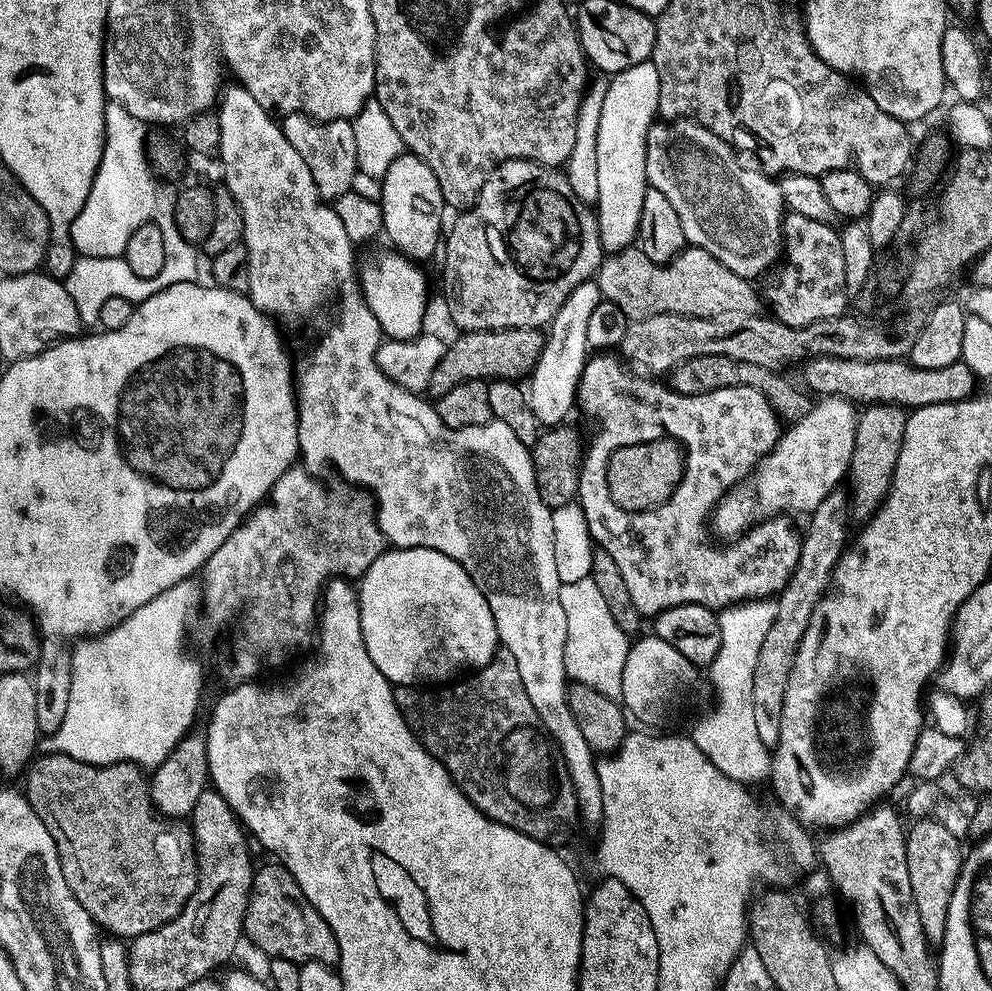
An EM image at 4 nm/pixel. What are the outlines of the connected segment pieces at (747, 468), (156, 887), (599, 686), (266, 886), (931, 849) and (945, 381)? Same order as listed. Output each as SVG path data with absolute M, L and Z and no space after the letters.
M592 354L587 357L581 372L580 384L576 390L577 399L590 400L590 402L612 402L610 410L620 412L620 418L622 418L622 424L620 424L622 438L636 440L628 444L634 444L634 446L656 444L664 440L664 432L666 432L666 442L672 442L676 434L686 444L692 446L690 470L684 482L680 484L680 490L676 492L676 496L670 500L670 504L662 506L662 510L656 508L656 512L648 510L646 516L628 518L624 512L616 512L612 506L606 506L604 510L598 512L596 504L586 502L584 517L592 535L593 545L599 551L610 554L610 558L614 558L614 566L618 566L622 574L622 582L626 582L630 602L634 602L634 606L644 618L655 618L667 608L683 604L701 604L713 610L723 610L732 607L733 604L745 604L747 600L766 600L775 597L788 585L788 580L794 574L800 557L801 537L784 521L787 519L780 518L775 522L757 523L743 536L720 546L724 548L715 548L708 541L708 536L710 537L712 509L716 507L717 502L731 488L747 481L761 458L768 455L780 441L782 435L780 416L767 398L750 386L726 386L722 390L687 396L681 392L671 391L667 383L660 383L664 382L656 378L637 376L615 355Z
M61 752L42 756L33 759L27 769L26 777L28 776L28 781L22 785L22 791L28 797L30 806L34 806L38 818L42 818L42 822L46 822L46 830L50 830L50 834L54 838L56 849L60 855L62 874L66 878L66 886L70 886L70 894L74 894L74 898L78 898L82 910L86 910L86 914L90 914L90 918L96 924L97 929L104 931L105 928L108 931L105 933L111 934L116 938L131 938L133 936L141 936L147 932L153 932L156 928L160 928L166 922L173 920L186 906L186 902L196 889L196 840L192 837L191 827L183 819L169 818L163 816L161 812L157 812L152 801L150 780L146 775L145 769L134 763L87 764L86 762L78 762Z
M587 576L579 582L561 584L560 601L562 610L566 610L566 650L564 651L564 669L569 681L591 686L598 694L606 694L606 698L620 700L622 694L622 670L626 666L626 654L630 647L629 633L623 632L614 622L614 614L610 614L610 606L606 606L606 598L602 598L602 590L598 590L598 582Z
M272 862L265 868L257 867L252 877L252 893L246 906L244 936L250 938L265 952L268 958L277 956L301 965L306 960L317 960L323 964L339 965L338 942L330 926L310 906L302 886L290 875L283 864Z
M924 818L912 826L909 825L904 845L910 890L913 891L914 906L917 907L923 933L926 934L929 945L938 946L944 940L945 918L963 864L964 850L963 847L960 848L961 839L952 835L939 819Z
M818 358L803 365L804 380L820 392L821 397L841 396L860 406L869 404L897 404L905 410L922 406L949 404L968 400L976 391L976 375L963 362L941 368L918 368L907 359L899 360L843 360L842 358Z

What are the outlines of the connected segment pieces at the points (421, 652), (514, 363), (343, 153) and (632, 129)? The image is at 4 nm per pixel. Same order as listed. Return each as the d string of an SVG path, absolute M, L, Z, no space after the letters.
M429 548L386 550L365 570L364 575L359 577L358 591L360 594L362 638L366 642L366 650L370 650L370 662L374 662L374 666L378 666L378 670L382 670L382 674L393 686L444 686L465 674L475 672L478 668L484 668L496 657L498 651L496 623L482 590L478 590L478 586L474 586L470 574L466 574L466 570L462 570L462 566L458 566L458 562L454 562L454 558L446 558L446 554L442 554L438 550L430 550Z
M503 328L502 330L494 330L493 332L465 332L457 335L457 340L447 345L442 354L442 362L438 362L438 366L434 366L434 374L430 374L430 384L428 386L427 395L432 398L438 398L442 394L447 394L450 390L454 390L454 386L458 386L462 382L470 382L471 380L482 380L491 382L494 380L514 380L519 381L527 377L536 364L545 339L545 333L538 328Z
M289 112L283 117L282 127L286 138L290 138L290 146L306 158L306 166L310 166L310 174L314 174L314 186L318 186L321 198L333 202L352 191L351 183L357 172L352 120L321 122L300 112Z
M652 60L615 72L609 80L605 85L598 122L598 198L594 211L600 245L605 253L611 254L631 247L636 240L645 190L650 186L646 174L646 138L659 113L661 83L658 68Z

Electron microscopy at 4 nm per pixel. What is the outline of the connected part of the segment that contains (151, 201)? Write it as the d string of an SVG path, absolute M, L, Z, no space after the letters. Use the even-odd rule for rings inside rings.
M112 101L112 224L78 224L74 222L71 227L73 244L77 250L76 261L68 276L63 278L64 289L74 298L74 306L80 315L81 325L96 324L98 310L102 310L103 303L109 298L126 298L133 302L149 300L154 294L166 290L170 286L182 282L197 283L200 274L200 252L197 245L186 242L178 231L177 222L174 220L174 202L177 191L154 178L154 171L150 167L148 157L148 141L146 142L147 125L140 119L134 118L128 110ZM152 223L162 231L163 241L166 242L166 259L162 262L162 270L152 278L138 278L134 270L125 262L123 254L129 244L130 236L139 226Z

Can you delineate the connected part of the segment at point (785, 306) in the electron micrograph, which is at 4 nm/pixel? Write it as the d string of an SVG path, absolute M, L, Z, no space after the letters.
M788 212L782 227L784 243L780 273L773 278L768 288L771 315L794 328L845 315L849 311L850 293L846 286L846 266L842 259L839 231L832 224L823 224L797 212Z

